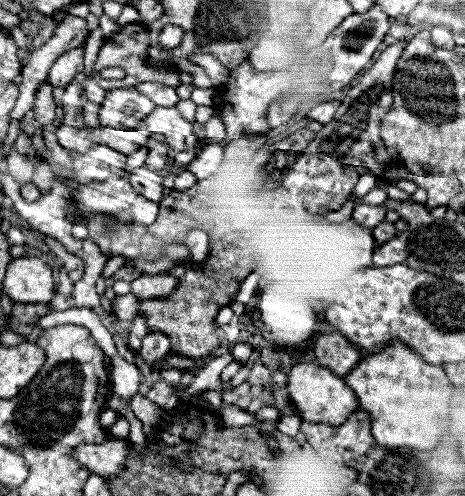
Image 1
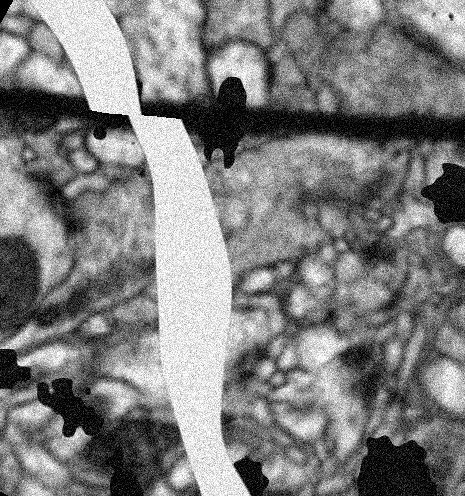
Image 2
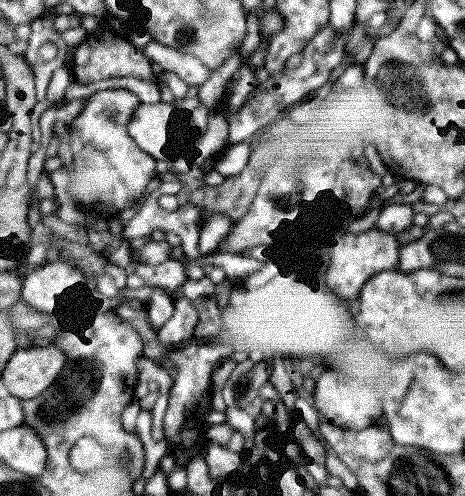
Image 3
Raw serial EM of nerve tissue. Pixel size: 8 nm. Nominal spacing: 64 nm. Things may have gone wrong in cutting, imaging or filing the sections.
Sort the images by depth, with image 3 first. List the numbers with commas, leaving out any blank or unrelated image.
3, 1, 2

